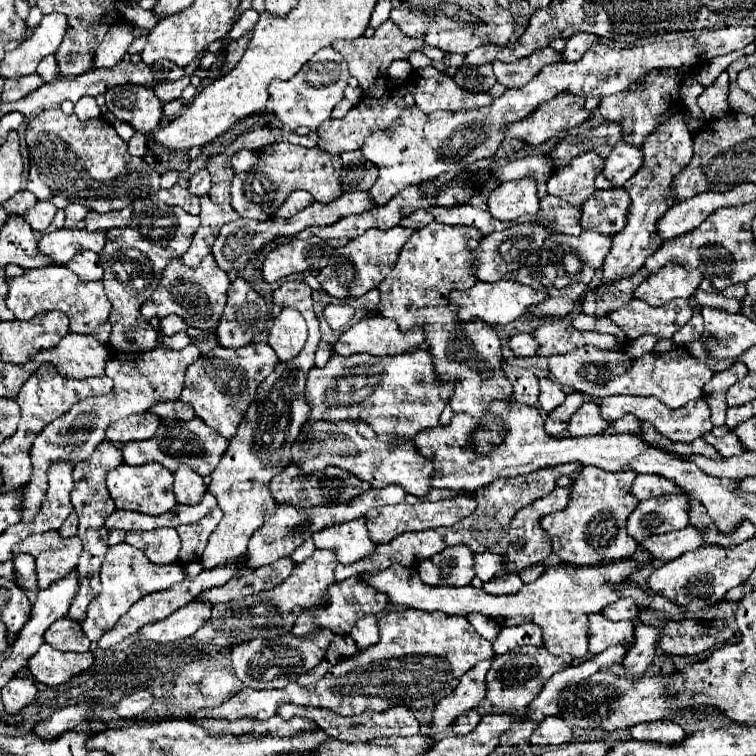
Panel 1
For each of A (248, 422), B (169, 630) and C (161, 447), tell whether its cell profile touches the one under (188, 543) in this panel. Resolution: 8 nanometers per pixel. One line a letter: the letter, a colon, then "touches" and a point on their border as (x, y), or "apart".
A: touches (213, 530)
B: apart
C: apart

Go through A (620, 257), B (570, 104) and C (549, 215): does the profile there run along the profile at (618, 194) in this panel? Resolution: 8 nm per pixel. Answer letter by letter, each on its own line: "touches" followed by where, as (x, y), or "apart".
A: touches (628, 210)
B: apart
C: touches (580, 219)

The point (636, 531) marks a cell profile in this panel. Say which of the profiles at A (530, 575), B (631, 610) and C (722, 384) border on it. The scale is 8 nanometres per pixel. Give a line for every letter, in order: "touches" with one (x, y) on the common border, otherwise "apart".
A: apart
B: apart
C: apart

